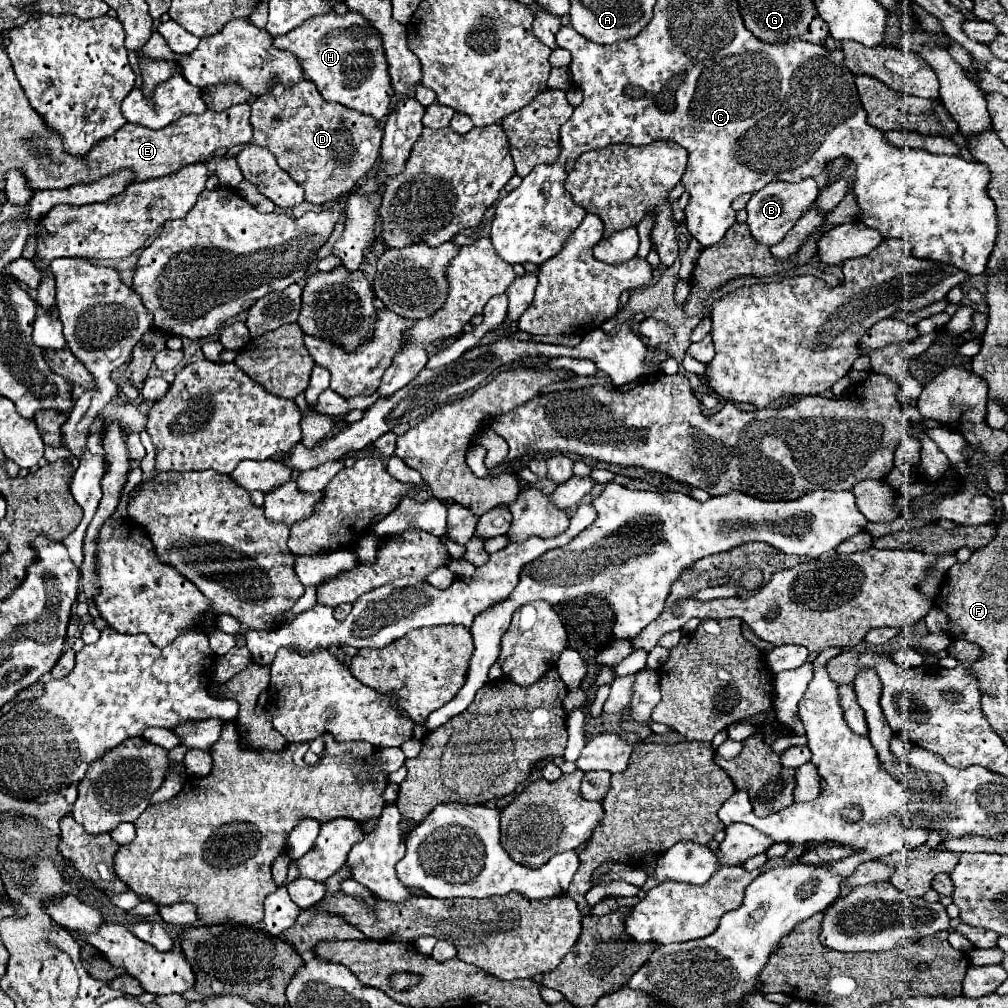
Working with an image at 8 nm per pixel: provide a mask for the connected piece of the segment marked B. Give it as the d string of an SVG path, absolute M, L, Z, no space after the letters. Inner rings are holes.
M804 179L800 183L784 183L784 181L768 183L758 193L754 193L746 205L748 211L746 223L750 227L752 237L768 247L780 243L788 235L788 231L798 223L798 219L810 209L816 195L818 195L818 185L814 179Z

